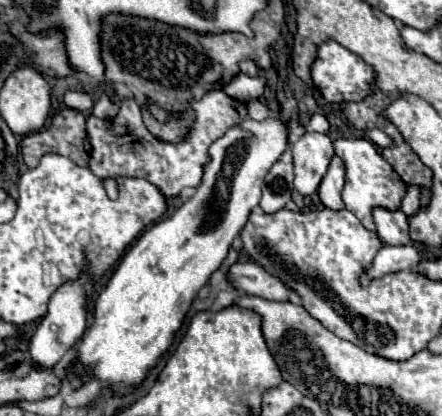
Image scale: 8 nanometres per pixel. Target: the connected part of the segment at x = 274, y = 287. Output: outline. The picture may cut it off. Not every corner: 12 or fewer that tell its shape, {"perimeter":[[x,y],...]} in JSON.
{"perimeter":[[254,262],[234,264],[228,282],[248,296],[286,302],[290,290]]}

